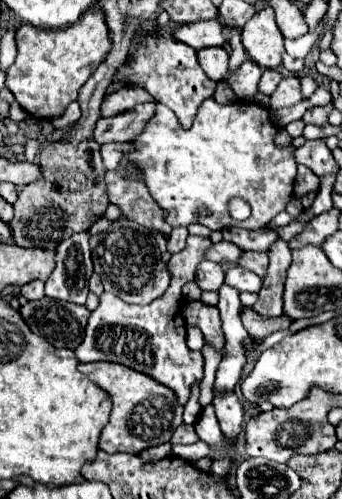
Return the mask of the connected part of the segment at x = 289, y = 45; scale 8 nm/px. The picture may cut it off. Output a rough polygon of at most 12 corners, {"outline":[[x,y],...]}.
{"outline":[[324,20],[302,38],[285,39],[290,56],[304,58],[324,32]]}

